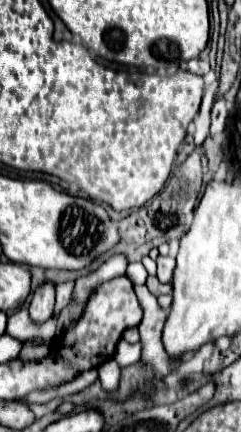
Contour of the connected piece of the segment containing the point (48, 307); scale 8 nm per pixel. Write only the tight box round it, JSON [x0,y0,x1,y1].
[28,283,54,325]

